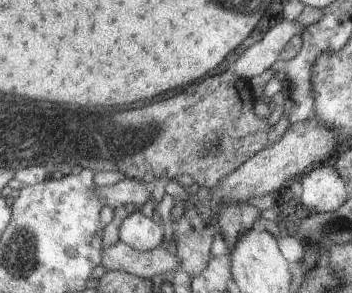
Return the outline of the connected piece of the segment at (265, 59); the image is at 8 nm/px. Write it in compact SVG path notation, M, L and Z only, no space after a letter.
M279 19L277 25L273 23L271 29L251 47L247 47L229 67L229 71L245 81L251 77L267 71L273 61L277 61L277 55L281 53L283 47L293 47L291 37L301 35L305 27L293 23L293 21L283 21Z

